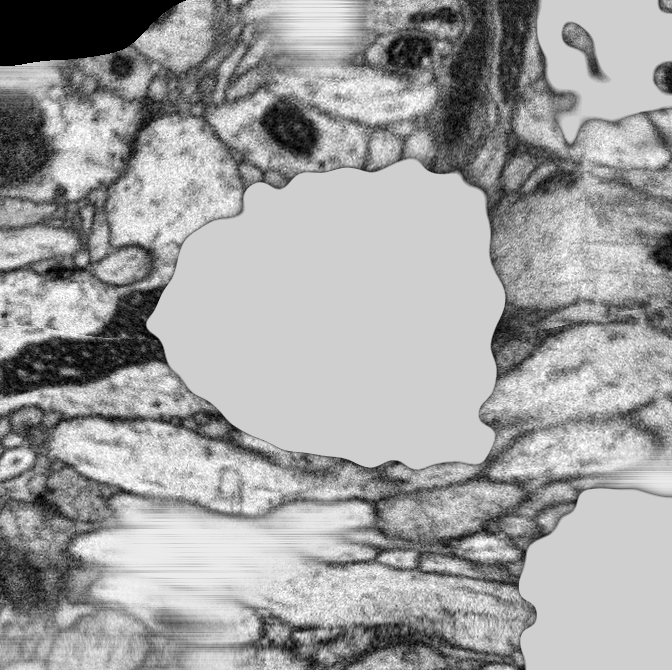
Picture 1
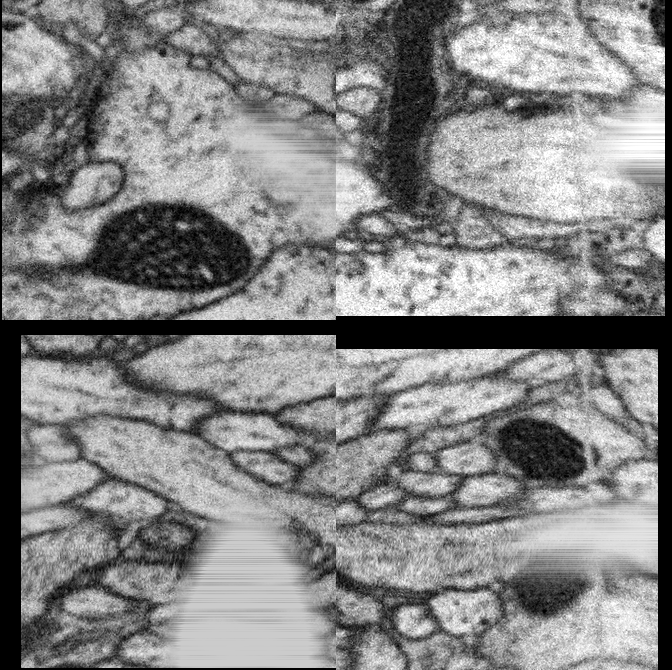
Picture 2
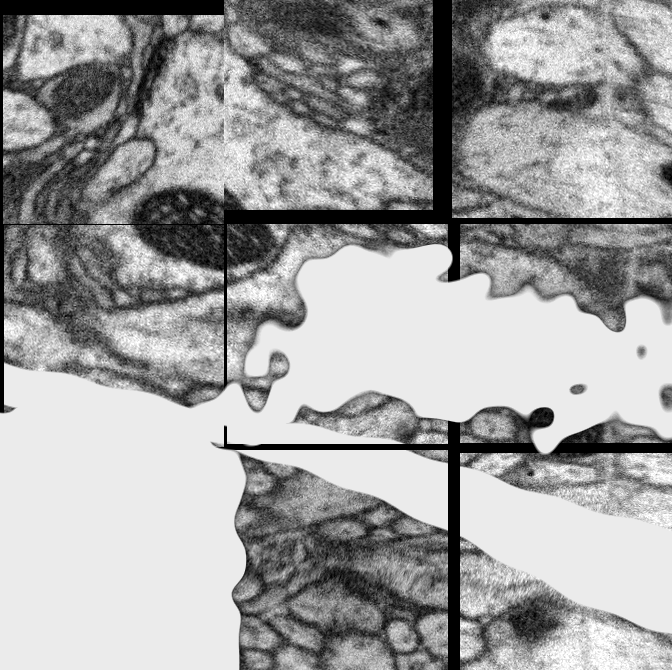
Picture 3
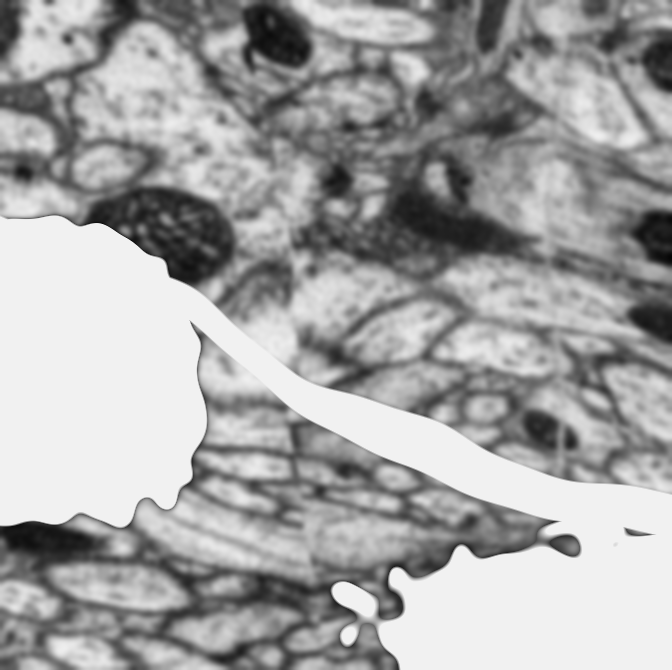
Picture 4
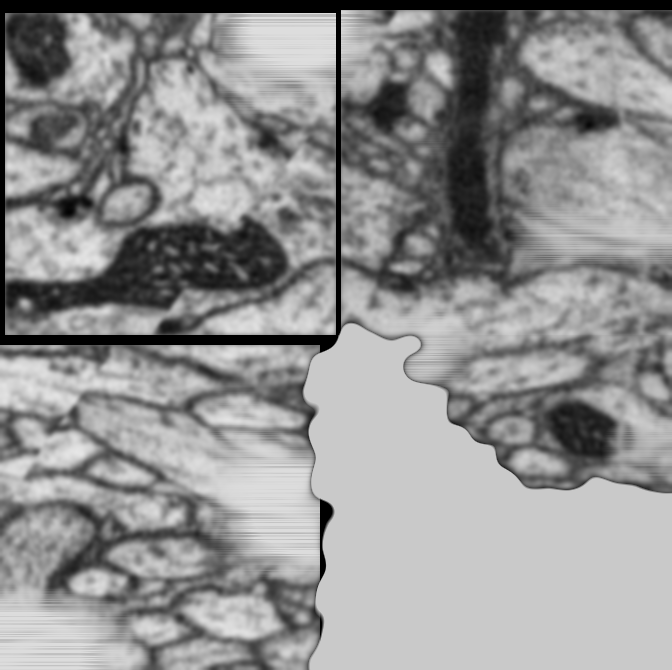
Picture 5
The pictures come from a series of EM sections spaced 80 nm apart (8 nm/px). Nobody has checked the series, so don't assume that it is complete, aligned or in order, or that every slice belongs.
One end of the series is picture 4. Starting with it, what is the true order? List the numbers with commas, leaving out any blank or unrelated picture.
4, 1, 5, 2, 3

